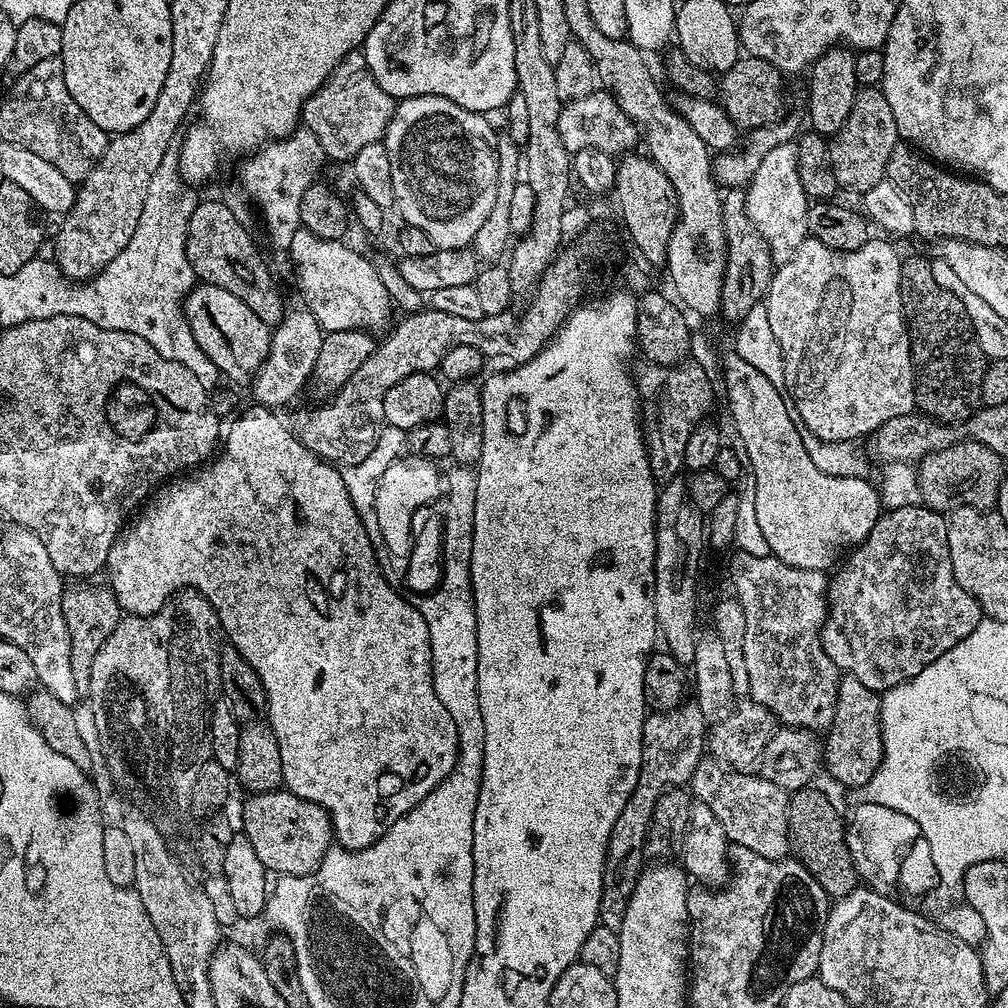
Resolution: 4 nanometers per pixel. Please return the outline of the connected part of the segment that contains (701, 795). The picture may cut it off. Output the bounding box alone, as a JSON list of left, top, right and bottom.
[690,758,790,860]

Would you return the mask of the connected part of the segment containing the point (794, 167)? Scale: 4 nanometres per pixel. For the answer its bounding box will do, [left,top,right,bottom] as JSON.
[746,143,810,265]

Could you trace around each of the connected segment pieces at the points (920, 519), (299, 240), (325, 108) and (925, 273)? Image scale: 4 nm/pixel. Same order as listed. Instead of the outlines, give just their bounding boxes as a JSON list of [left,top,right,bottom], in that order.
[[820,504,982,694],[287,227,394,333],[302,50,396,162],[898,255,986,425]]

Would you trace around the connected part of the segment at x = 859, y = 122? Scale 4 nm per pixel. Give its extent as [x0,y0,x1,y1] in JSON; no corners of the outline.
[828,86,901,194]

